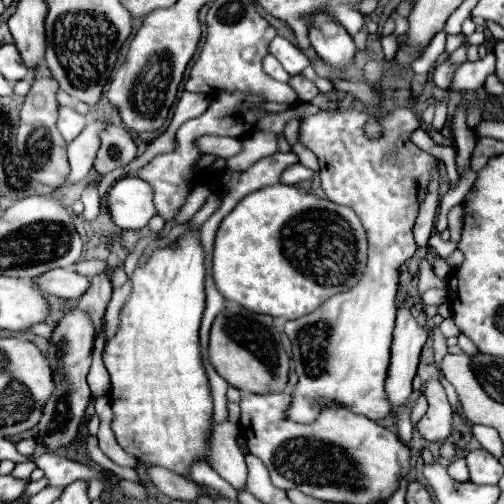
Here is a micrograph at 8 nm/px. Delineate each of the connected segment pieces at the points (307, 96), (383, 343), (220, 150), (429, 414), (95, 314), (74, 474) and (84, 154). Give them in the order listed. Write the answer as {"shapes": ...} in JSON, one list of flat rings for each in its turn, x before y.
{"shapes":[[[296,74,296,76,290,78,290,86,296,90,296,94,300,96,302,102,310,102,318,94,318,88,310,80,302,78,300,74]],[[346,108,320,112,300,122,298,142,312,150,320,160,320,180,328,200,352,208,368,236,368,266,362,280,350,288,348,292,336,294,326,300,318,310,290,320,284,326,286,336,292,340,292,358,296,362,296,374,300,376,298,384,292,390,292,402,286,410,286,418,312,424,318,418,322,406,344,406,354,414,366,416,370,420,382,420,390,414,390,402,384,390,384,382,390,366,390,344,392,330,396,320,396,292,398,292,398,270,400,266,414,256,416,242,412,234,414,220,418,216,418,206,428,192,430,170,436,162,434,156,420,150,414,142,410,142,410,134,420,126,416,114,410,108,398,108,392,114,382,118,384,134,380,140,368,140,364,136,364,122,368,120,366,112]],[[202,136,196,144,202,152,224,158,224,160,240,154,244,148,244,142,240,138,222,138,222,136]],[[430,380,424,384,424,396,428,400,428,410,416,428,426,442,444,442,452,428,452,408,446,392,438,380]],[[98,274,98,276,92,276,90,280,94,284,86,292,86,296,82,296,82,300,78,300,78,308,90,316,94,330,96,330,96,336,98,336,100,328,102,328,102,318,104,318,106,306,112,298,112,284,110,284,108,274]],[[46,452,40,458,36,458,36,466,44,470,44,478,50,480,50,486,60,486,60,488,64,488,76,480,90,482,90,480,102,476,84,464,78,464,74,460,66,460,62,456,52,454,52,452]],[[96,120,92,126,86,126,80,135,68,144,68,160,70,160,70,176,66,184,80,182,88,176,94,160,94,152,98,148,98,132,106,126,106,120]]]}

